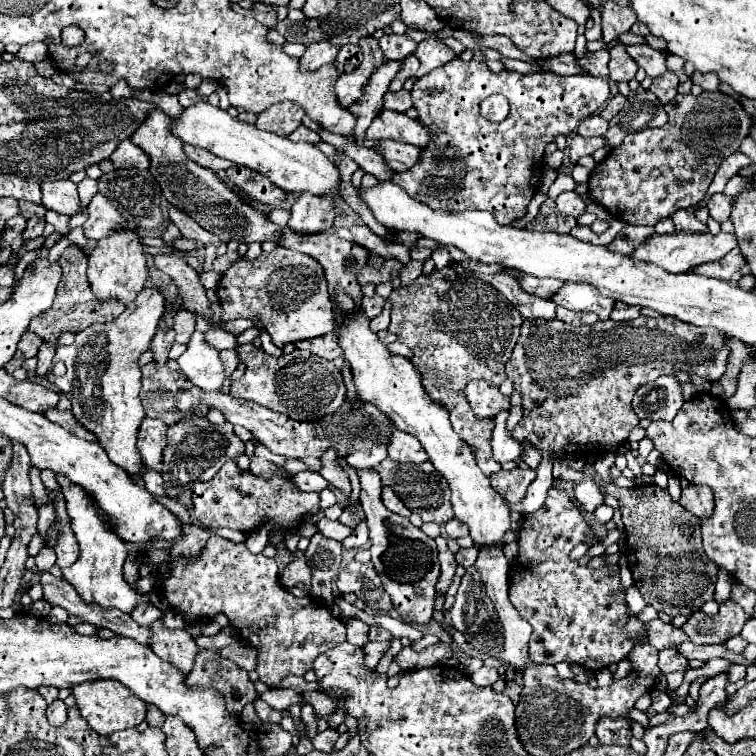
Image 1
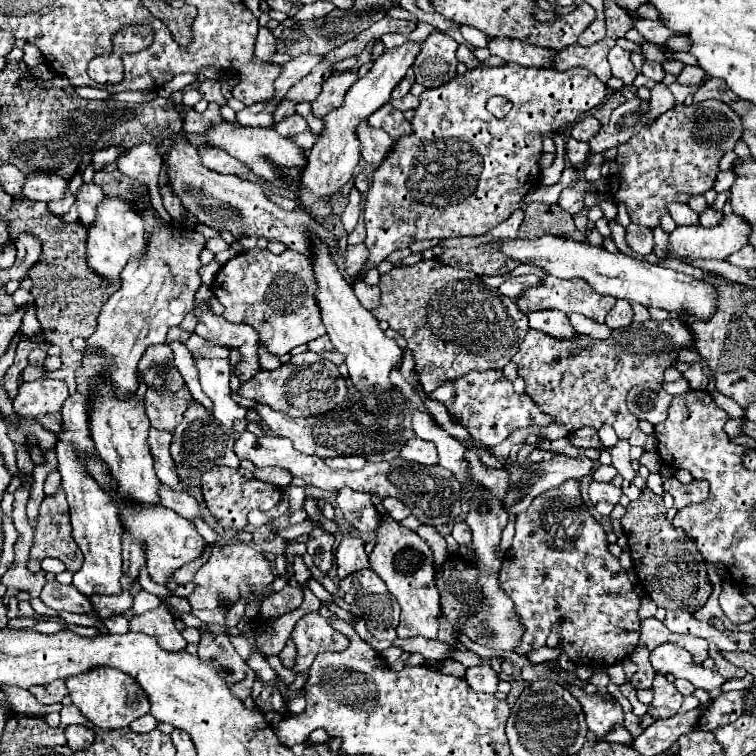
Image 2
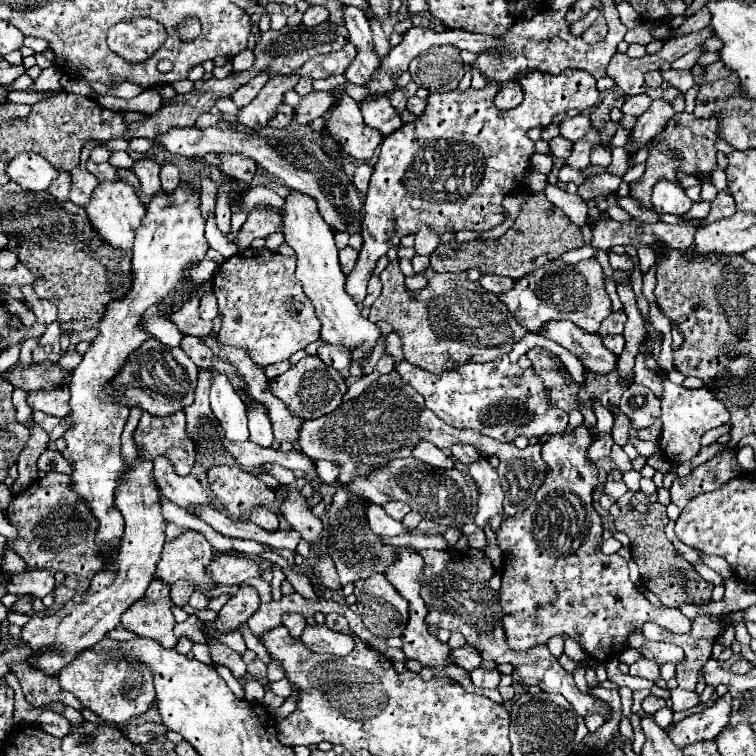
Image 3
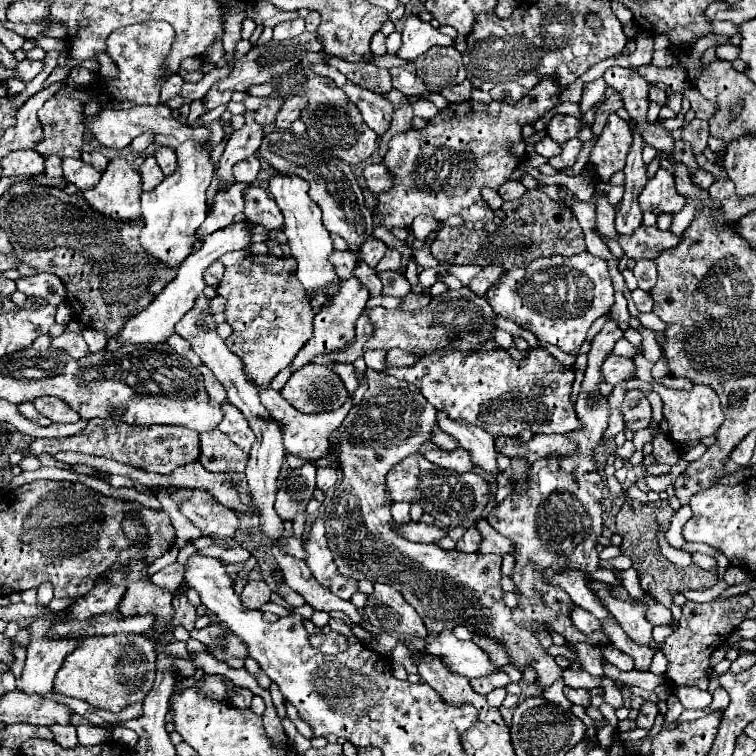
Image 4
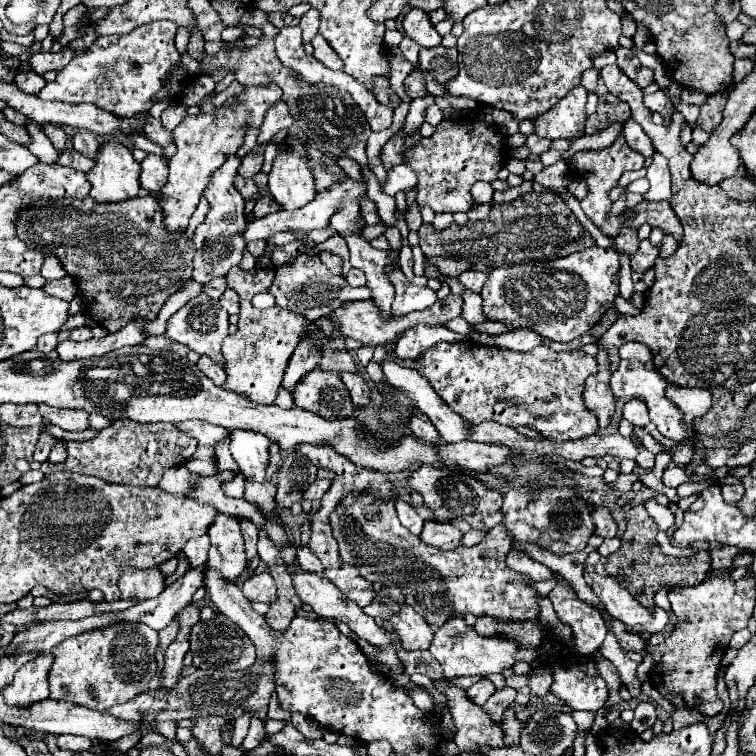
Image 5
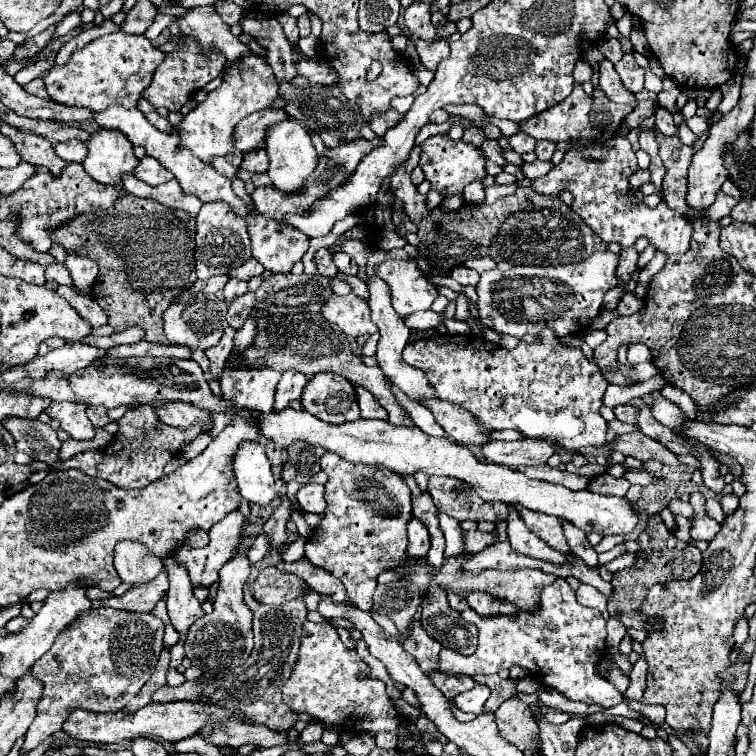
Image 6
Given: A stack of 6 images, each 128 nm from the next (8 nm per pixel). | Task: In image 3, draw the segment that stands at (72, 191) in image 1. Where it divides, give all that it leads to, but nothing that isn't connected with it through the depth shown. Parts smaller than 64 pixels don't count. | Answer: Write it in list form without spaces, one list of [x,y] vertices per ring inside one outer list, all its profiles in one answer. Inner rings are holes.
[[[22,152],[10,160],[8,176],[22,188],[42,192],[50,186],[50,182],[58,176],[58,172],[46,158],[38,156],[36,152]]]

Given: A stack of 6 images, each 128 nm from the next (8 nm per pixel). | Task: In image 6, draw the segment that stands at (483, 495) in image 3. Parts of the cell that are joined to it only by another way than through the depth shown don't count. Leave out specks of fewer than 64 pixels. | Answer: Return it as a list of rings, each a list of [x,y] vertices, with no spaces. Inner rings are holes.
[[[370,248],[368,250],[368,266],[366,266],[366,272],[368,272],[368,290],[370,290],[370,310],[372,310],[372,322],[380,328],[380,340],[378,340],[378,346],[376,346],[376,358],[378,358],[378,366],[382,368],[382,372],[396,384],[400,386],[414,402],[418,402],[420,396],[434,396],[432,394],[432,388],[424,376],[424,372],[408,366],[404,360],[402,360],[402,350],[404,346],[408,344],[408,338],[410,338],[410,330],[404,326],[402,318],[394,312],[392,308],[392,302],[390,302],[390,296],[388,296],[388,286],[384,286],[380,282],[380,278],[376,276],[374,272],[374,266],[376,262],[380,264],[380,260],[384,260],[384,256],[394,256],[394,258],[406,258],[406,250],[396,250],[396,252],[384,252],[380,248]]]

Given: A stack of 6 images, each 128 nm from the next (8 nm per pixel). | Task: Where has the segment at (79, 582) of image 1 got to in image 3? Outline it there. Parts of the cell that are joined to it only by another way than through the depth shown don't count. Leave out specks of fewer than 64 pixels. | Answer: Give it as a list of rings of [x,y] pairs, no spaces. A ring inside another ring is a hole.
[[[180,182],[180,186],[172,194],[166,194],[160,188],[150,198],[142,226],[136,232],[132,248],[132,290],[122,300],[108,304],[108,312],[100,322],[100,338],[92,342],[92,346],[84,354],[84,360],[76,366],[68,386],[72,416],[68,416],[66,420],[74,422],[76,426],[74,430],[68,430],[64,434],[68,446],[62,454],[74,466],[74,472],[70,474],[72,488],[84,500],[88,500],[88,506],[100,522],[96,538],[98,544],[108,546],[104,554],[106,562],[112,558],[112,549],[118,546],[124,530],[123,518],[113,505],[120,476],[126,472],[126,462],[120,456],[120,434],[128,420],[128,408],[120,408],[112,402],[100,402],[98,398],[104,396],[104,384],[108,384],[108,380],[116,376],[120,364],[124,364],[128,354],[150,338],[140,328],[140,320],[146,308],[152,304],[160,304],[160,300],[176,288],[188,292],[190,288],[180,282],[180,276],[192,260],[200,260],[200,256],[206,256],[208,248],[210,246],[204,238],[204,216],[200,212],[200,190],[196,190],[194,184],[188,182]]]

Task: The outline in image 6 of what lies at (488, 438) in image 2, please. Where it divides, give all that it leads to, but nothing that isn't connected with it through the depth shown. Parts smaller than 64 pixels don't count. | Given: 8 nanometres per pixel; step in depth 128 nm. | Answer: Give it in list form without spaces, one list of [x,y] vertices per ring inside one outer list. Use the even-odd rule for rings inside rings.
[[[544,328],[536,342],[520,342],[514,350],[506,350],[476,334],[432,334],[410,342],[404,348],[404,360],[426,374],[436,396],[462,406],[486,428],[510,428],[528,438],[554,440],[568,450],[580,450],[586,446],[602,448],[608,444],[608,424],[600,416],[602,396],[608,384],[596,364],[592,364],[580,348],[562,344],[560,336],[552,328]]]

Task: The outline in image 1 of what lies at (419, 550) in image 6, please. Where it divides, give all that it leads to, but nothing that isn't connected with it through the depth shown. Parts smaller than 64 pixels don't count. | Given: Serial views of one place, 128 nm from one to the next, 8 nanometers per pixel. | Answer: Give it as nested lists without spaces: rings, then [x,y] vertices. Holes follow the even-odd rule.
[[[384,488],[384,490],[382,490],[382,500],[384,500],[384,506],[388,506],[388,510],[392,510],[392,512],[396,512],[396,514],[400,514],[400,516],[406,516],[406,518],[408,518],[408,516],[412,514],[390,488]]]

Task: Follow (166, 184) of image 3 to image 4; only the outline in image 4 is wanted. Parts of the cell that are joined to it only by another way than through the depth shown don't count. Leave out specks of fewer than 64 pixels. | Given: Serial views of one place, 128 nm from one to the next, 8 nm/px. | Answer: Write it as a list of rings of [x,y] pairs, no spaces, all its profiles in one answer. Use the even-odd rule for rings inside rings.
[[[160,146],[160,148],[156,148],[154,156],[156,156],[156,160],[158,160],[158,164],[166,176],[176,170],[176,154],[172,152],[172,148]]]

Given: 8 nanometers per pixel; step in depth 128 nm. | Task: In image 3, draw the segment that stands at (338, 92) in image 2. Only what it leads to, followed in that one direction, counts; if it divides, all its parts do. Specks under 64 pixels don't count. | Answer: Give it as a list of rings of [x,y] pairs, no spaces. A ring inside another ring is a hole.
[[[310,92],[300,100],[300,104],[294,108],[294,120],[300,124],[306,124],[314,118],[326,116],[326,112],[332,106],[332,94],[330,92]]]

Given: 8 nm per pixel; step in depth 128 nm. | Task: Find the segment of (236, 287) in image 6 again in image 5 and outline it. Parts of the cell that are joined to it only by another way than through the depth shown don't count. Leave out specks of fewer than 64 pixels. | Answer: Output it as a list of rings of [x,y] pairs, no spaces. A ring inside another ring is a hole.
[[[226,288],[226,292],[220,298],[220,304],[224,306],[224,310],[228,310],[230,314],[238,314],[238,294],[232,292],[232,288]]]

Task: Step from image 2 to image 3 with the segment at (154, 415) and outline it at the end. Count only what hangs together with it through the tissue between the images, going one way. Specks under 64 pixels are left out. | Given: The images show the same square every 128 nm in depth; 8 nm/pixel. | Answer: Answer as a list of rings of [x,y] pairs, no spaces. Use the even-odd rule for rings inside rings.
[[[176,412],[176,416],[168,418],[154,418],[142,414],[132,436],[144,460],[154,460],[158,456],[164,456],[174,464],[176,472],[190,474],[196,450],[186,434],[184,412]]]

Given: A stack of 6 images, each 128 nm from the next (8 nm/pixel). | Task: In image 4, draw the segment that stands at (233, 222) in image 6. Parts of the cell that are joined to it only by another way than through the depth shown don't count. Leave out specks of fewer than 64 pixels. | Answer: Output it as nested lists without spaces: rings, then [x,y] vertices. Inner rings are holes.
[[[246,112],[246,126],[236,130],[226,144],[226,150],[218,162],[218,186],[216,192],[228,190],[236,180],[232,176],[232,166],[248,156],[252,156],[262,142],[262,126],[254,122],[254,112]],[[212,262],[206,270],[204,270],[204,282],[206,286],[218,286],[220,280],[224,276],[224,264],[222,262]]]

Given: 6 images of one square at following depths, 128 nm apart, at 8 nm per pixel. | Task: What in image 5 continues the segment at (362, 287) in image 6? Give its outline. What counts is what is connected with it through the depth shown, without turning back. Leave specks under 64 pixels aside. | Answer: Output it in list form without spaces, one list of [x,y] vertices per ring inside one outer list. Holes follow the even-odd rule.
[[[338,234],[330,237],[323,243],[318,243],[313,249],[307,250],[303,243],[301,243],[306,254],[313,256],[318,255],[321,251],[329,251],[340,256],[343,260],[342,276],[346,278],[349,270],[352,268],[349,262],[349,249],[345,240]]]

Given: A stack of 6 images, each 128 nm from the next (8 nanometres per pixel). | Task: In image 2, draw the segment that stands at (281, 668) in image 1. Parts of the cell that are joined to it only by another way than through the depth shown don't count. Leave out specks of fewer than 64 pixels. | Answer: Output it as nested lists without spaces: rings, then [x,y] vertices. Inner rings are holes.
[[[224,544],[224,546],[214,546],[208,562],[196,572],[194,584],[196,590],[190,594],[190,604],[192,608],[206,608],[212,610],[220,606],[220,598],[226,598],[228,602],[236,602],[236,598],[246,596],[248,602],[252,602],[252,586],[268,586],[274,580],[274,574],[270,572],[270,562],[258,554],[252,546],[248,544]],[[310,612],[296,622],[292,630],[292,640],[298,648],[294,666],[296,672],[306,672],[320,652],[343,651],[349,645],[348,638],[332,630],[318,612]]]

